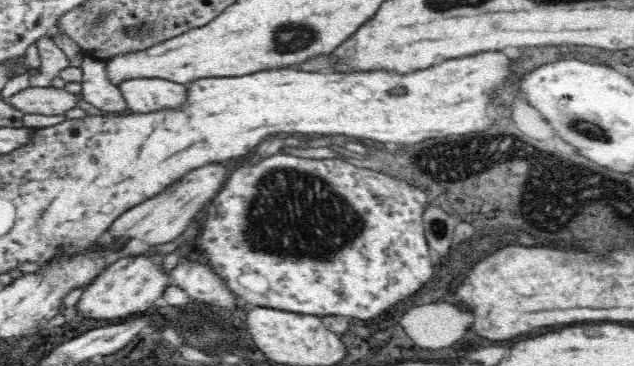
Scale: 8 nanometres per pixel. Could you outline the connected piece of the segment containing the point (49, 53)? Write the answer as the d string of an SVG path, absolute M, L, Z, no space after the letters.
M47 35L41 36L35 46L41 60L40 74L29 79L28 87L49 87L49 82L58 76L60 70L70 65L69 58L54 39Z

